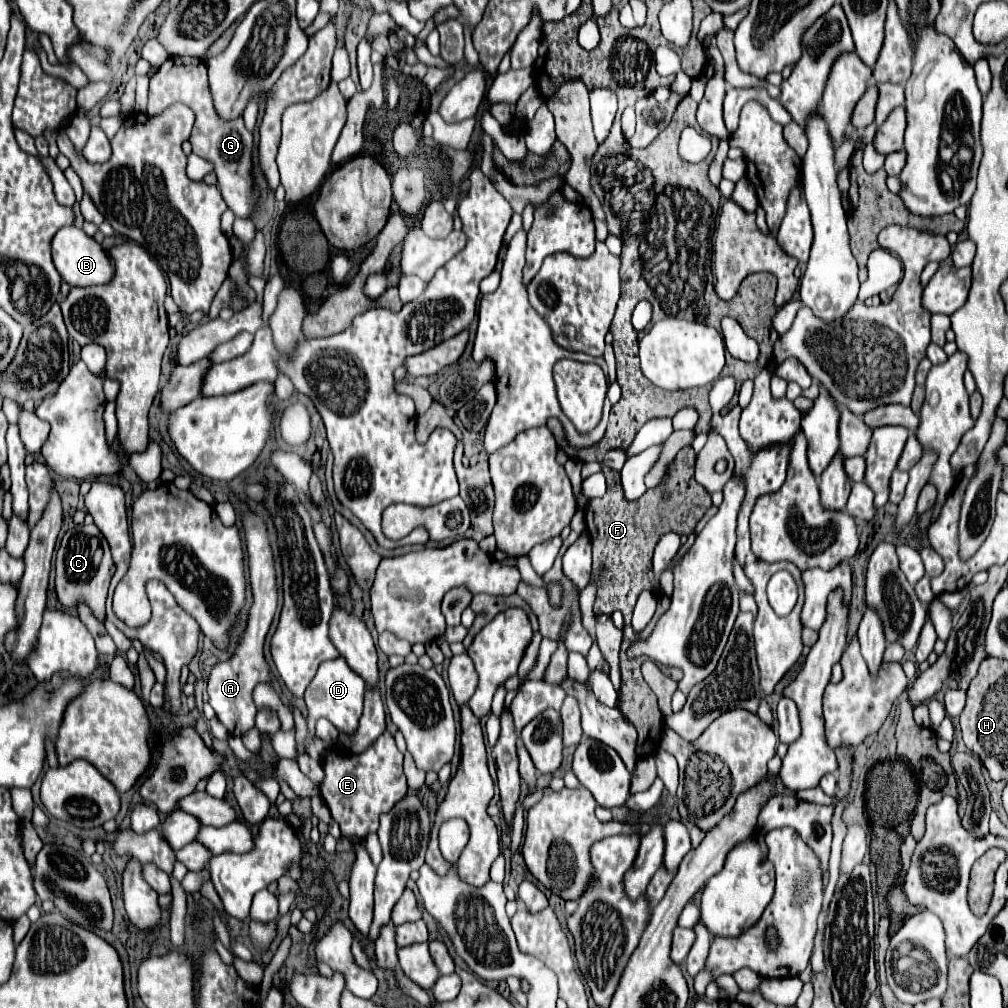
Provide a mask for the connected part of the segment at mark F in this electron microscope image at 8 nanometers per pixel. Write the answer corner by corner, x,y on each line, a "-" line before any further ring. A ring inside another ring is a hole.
676,468
676,476
670,476
670,484
664,486
664,496
660,488
658,490
654,488
652,492
648,490
642,498
638,498
638,502
630,502
624,498
622,492
606,492
602,500
592,500
588,504
586,526
592,536
592,550
594,550
592,576
598,574
600,564
604,566
604,574
598,580
598,598
594,604
594,612
610,616
612,612
620,610
624,614
624,644
634,644
636,638
646,640
660,618
654,616
650,620
652,624
648,624
642,634
634,634
630,626
632,610
640,592
642,590
658,592
658,582
652,572
652,554
658,540
668,532
676,532
680,536
690,534
710,506
712,506
710,494
698,482
694,484
694,468

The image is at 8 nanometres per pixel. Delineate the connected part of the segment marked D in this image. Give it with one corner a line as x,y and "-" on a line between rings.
342,658
326,660
326,662
322,662
318,666
318,672
316,672
314,680
306,688
304,700
306,700
306,708
308,708
306,722
308,722
310,728
314,728
318,718
328,718
340,732
352,734
356,730
356,726
358,726
360,716
362,716
364,680
352,668
348,668
346,660
342,660

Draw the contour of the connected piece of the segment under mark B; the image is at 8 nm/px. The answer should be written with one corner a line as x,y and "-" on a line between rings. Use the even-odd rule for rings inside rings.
66,226
56,232
52,240
52,260
62,280
70,286
100,286
114,278
114,264
104,248
76,226

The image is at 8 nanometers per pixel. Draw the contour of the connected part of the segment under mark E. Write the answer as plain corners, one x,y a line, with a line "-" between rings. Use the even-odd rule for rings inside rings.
382,732
360,754
338,754
332,750
324,762
324,780
320,794
332,818
340,824
344,838
366,838
378,830
380,814
388,812
408,792
406,776
402,772
402,752
396,748
390,732

